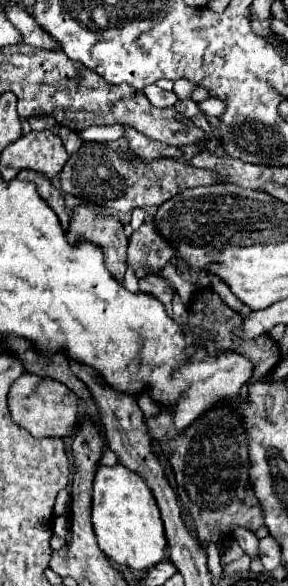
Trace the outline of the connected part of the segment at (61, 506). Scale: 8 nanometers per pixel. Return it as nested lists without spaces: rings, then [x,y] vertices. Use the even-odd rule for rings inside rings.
[[[61,490],[61,492],[57,494],[53,512],[55,512],[55,516],[63,516],[63,514],[69,512],[69,508],[71,508],[71,496],[69,496],[69,490]]]

